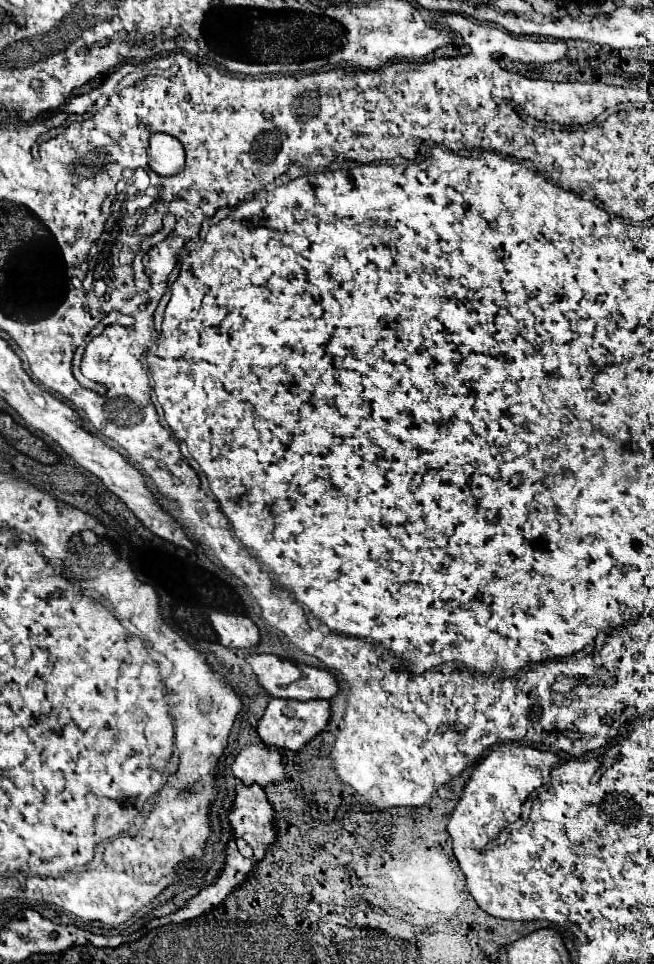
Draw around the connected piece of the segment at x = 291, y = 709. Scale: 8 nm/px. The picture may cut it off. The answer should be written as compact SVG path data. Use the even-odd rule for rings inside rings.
M273 698L265 710L265 716L261 718L257 732L267 746L291 750L291 752L301 752L317 734L321 734L331 718L331 704L329 700L309 700L309 702L299 702L299 700L279 700Z

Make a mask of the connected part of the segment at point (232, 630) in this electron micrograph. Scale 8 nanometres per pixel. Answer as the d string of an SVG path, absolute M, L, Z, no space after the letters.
M211 610L209 620L219 634L219 642L227 648L253 648L259 644L259 628L247 616Z

